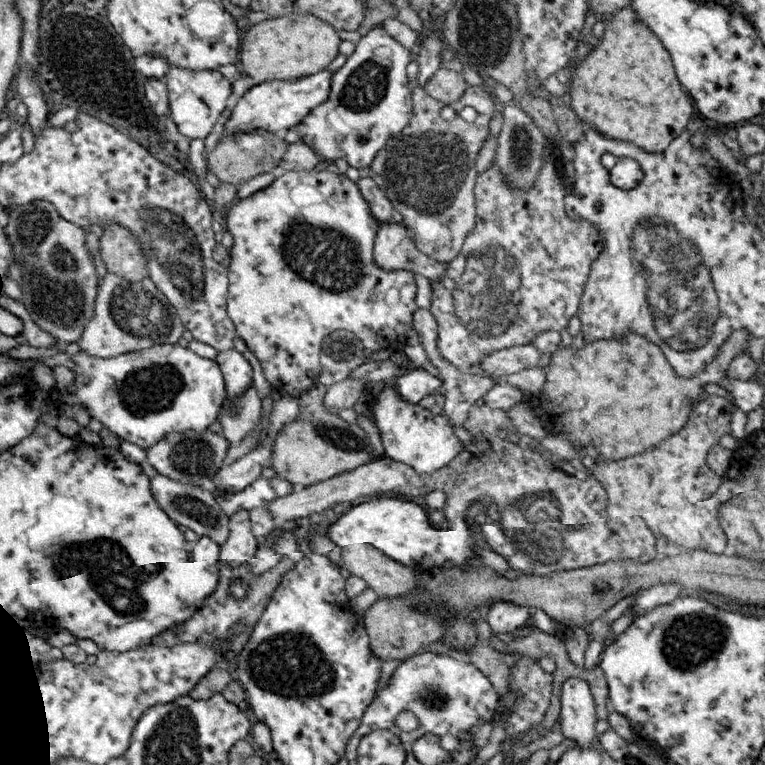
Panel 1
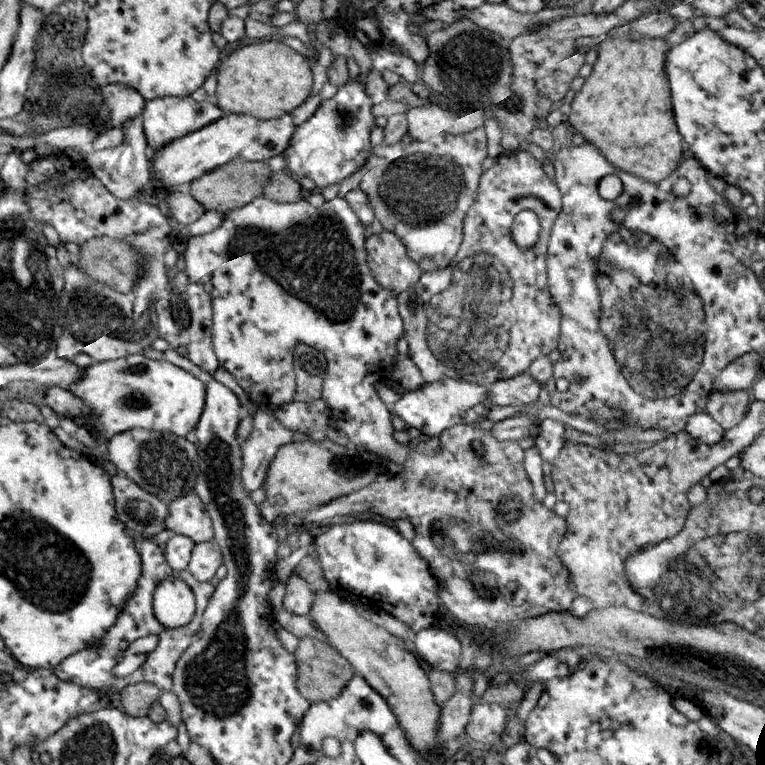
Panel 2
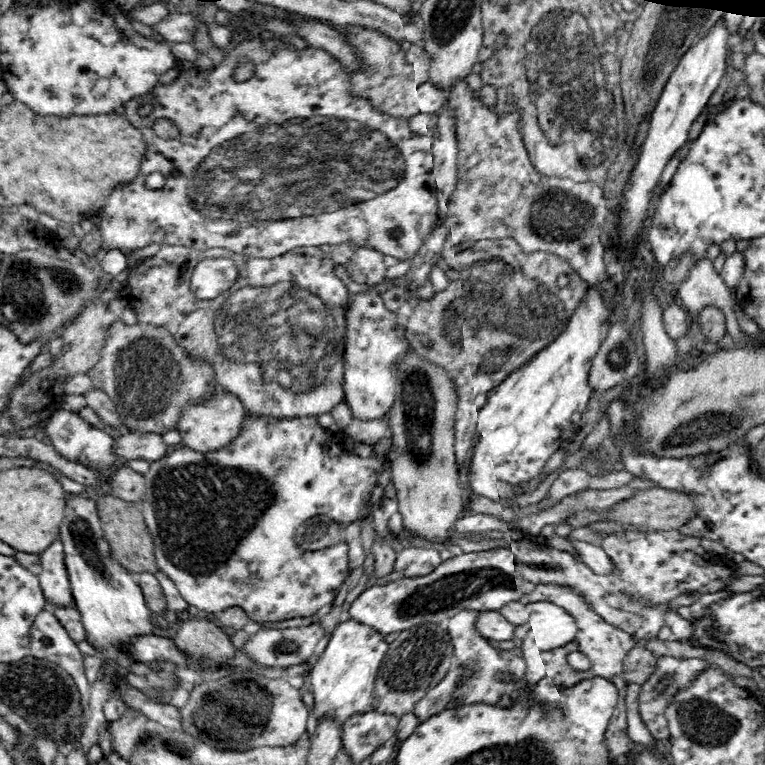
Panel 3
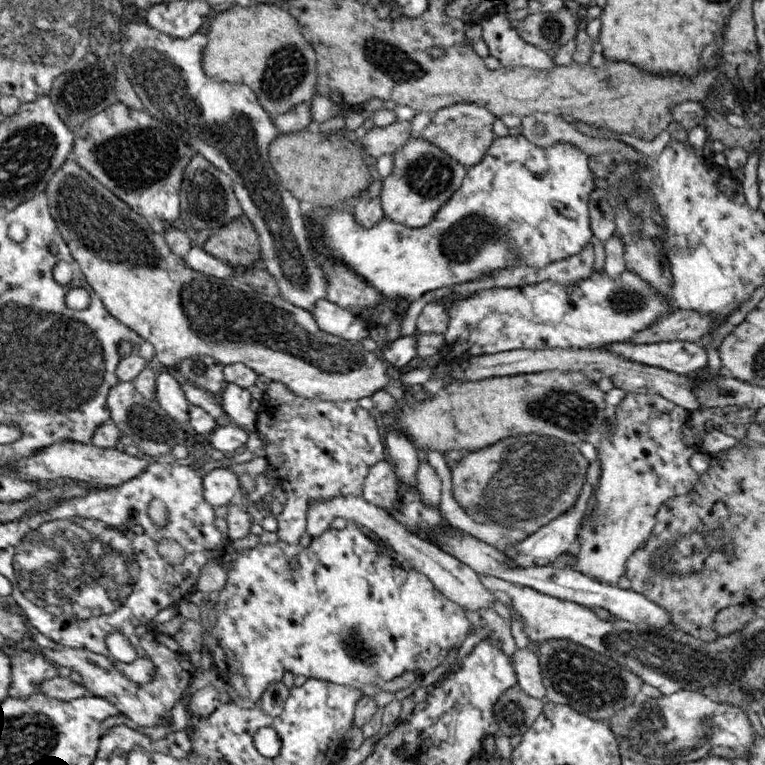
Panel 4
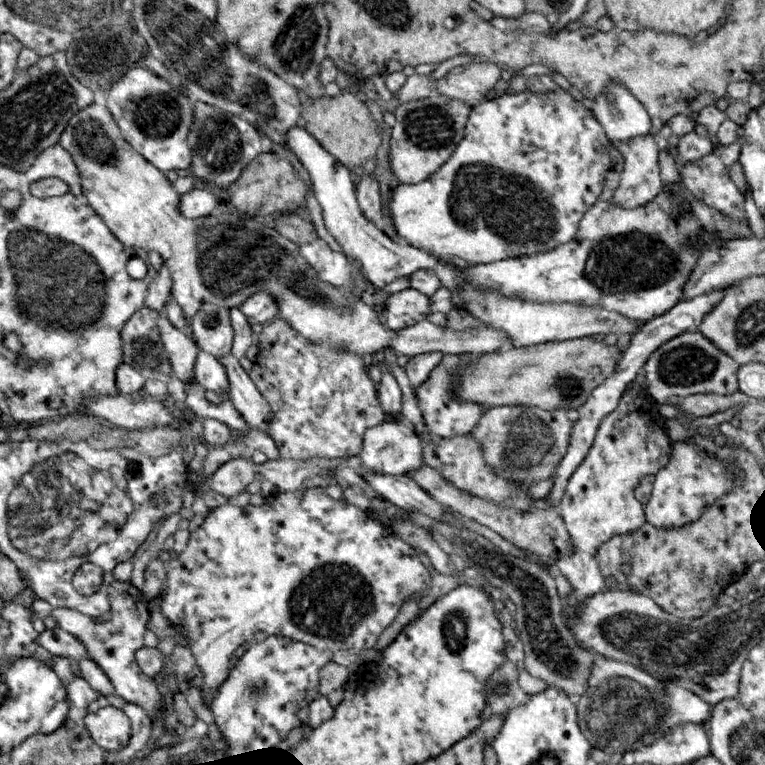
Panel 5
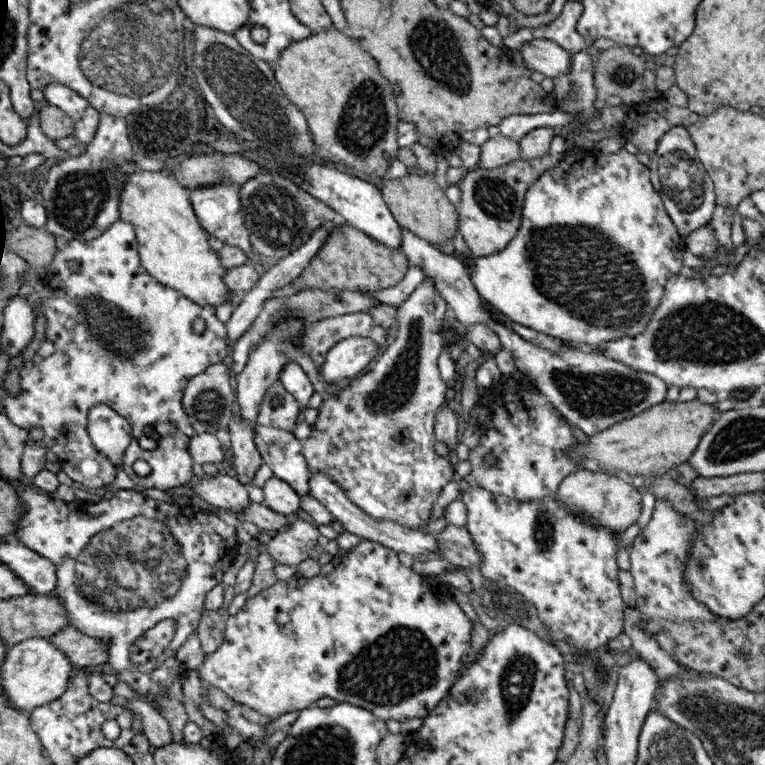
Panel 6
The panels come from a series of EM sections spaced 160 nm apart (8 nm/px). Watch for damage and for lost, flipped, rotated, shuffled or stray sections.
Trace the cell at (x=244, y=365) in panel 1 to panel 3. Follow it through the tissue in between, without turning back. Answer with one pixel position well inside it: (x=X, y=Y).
(x=655, y=567)

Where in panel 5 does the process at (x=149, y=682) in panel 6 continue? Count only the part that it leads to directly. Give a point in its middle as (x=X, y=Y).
(x=110, y=644)

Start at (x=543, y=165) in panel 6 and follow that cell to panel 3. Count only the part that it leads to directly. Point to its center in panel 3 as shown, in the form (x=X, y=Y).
(x=202, y=427)

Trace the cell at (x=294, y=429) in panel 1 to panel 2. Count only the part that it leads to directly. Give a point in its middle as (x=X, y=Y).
(x=306, y=474)

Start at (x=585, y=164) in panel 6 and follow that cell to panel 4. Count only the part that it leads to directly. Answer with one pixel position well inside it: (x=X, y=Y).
(x=525, y=206)

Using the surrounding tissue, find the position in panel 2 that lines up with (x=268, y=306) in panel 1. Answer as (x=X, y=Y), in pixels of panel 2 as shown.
(x=250, y=322)

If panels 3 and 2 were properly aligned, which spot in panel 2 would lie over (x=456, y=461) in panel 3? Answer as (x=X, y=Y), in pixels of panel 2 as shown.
(x=370, y=501)

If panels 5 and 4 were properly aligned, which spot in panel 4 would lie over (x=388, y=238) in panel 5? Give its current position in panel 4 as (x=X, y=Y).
(x=396, y=284)

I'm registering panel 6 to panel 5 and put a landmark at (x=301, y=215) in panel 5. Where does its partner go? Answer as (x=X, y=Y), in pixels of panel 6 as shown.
(x=361, y=283)

